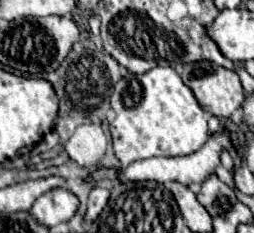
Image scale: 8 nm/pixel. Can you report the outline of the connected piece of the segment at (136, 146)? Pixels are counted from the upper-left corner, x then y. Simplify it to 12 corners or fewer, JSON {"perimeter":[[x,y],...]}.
{"perimeter":[[172,67],[114,85],[122,167],[190,155],[206,111]]}

